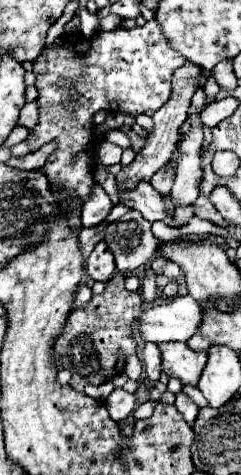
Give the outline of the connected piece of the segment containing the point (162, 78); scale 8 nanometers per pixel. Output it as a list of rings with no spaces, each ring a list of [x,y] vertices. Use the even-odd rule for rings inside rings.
[[[155,18],[131,30],[119,26],[107,34],[97,34],[99,38],[63,34],[33,60],[33,72],[37,76],[35,88],[39,92],[39,124],[27,136],[29,152],[37,152],[43,144],[55,142],[57,148],[49,154],[43,174],[55,194],[67,192],[69,198],[81,198],[83,202],[95,186],[93,168],[97,160],[95,148],[91,146],[93,116],[99,110],[153,116],[171,96],[173,72],[187,62],[183,54],[169,46]],[[78,42],[85,42],[85,46],[78,46]]]

